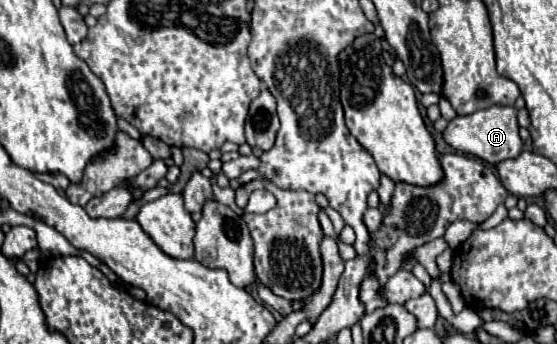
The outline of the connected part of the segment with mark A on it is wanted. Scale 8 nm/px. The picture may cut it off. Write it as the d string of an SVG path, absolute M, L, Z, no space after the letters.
M491 105L471 115L457 115L453 121L449 121L447 129L443 131L443 139L455 151L479 157L491 165L497 165L503 159L513 159L523 149L523 141L519 137L517 109L511 105Z

